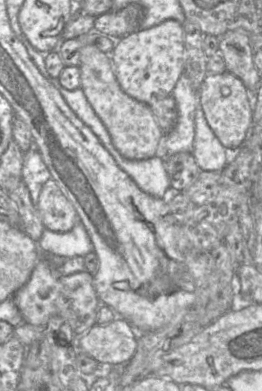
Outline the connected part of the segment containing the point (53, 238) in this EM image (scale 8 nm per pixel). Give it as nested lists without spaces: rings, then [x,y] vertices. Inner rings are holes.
[[[81,220],[64,233],[45,228],[37,245],[41,253],[64,258],[84,257],[94,251],[93,243]]]

